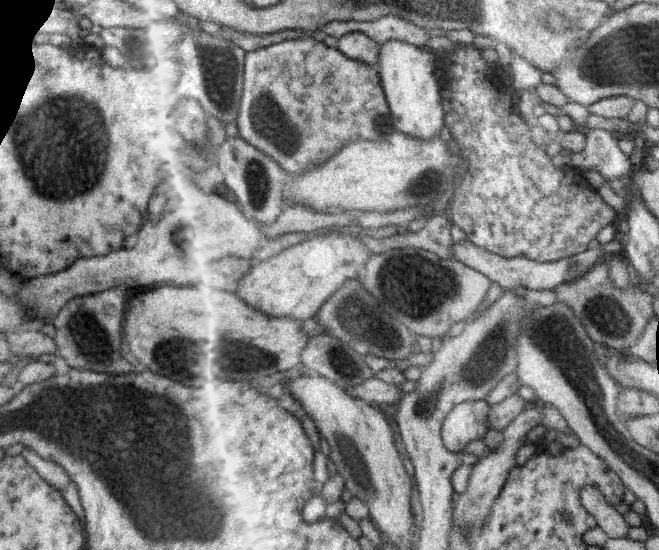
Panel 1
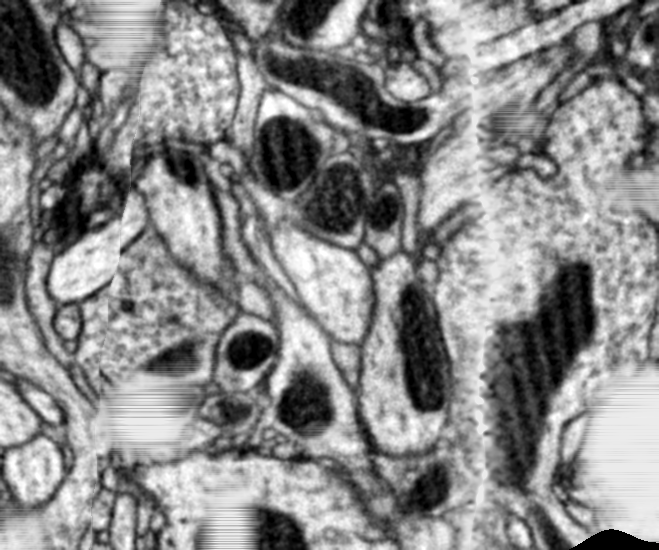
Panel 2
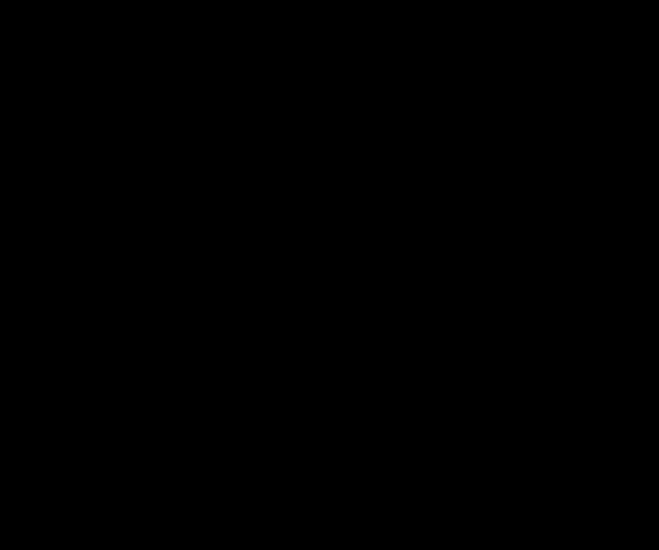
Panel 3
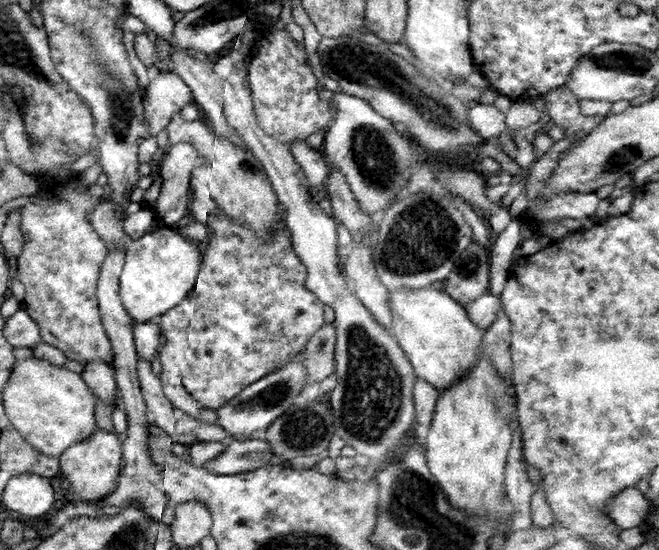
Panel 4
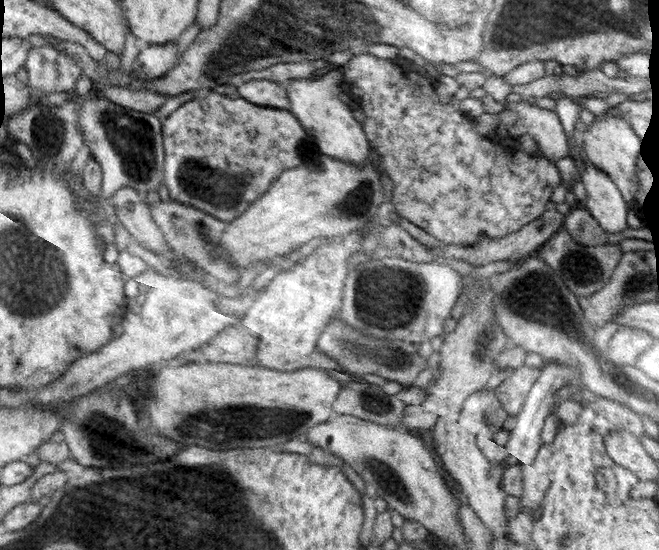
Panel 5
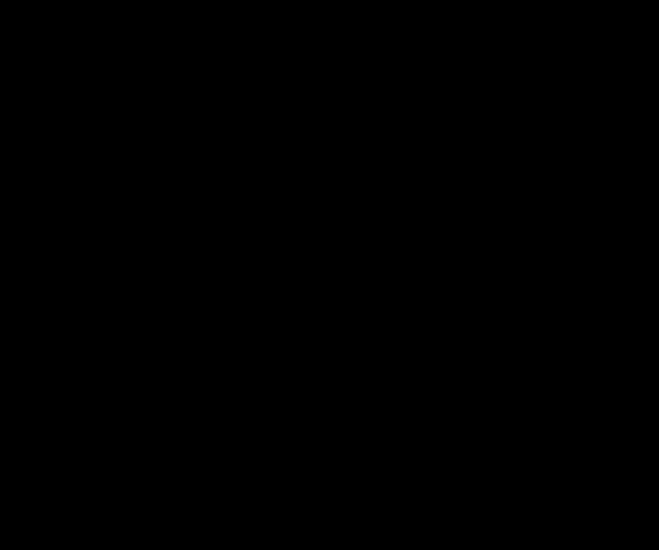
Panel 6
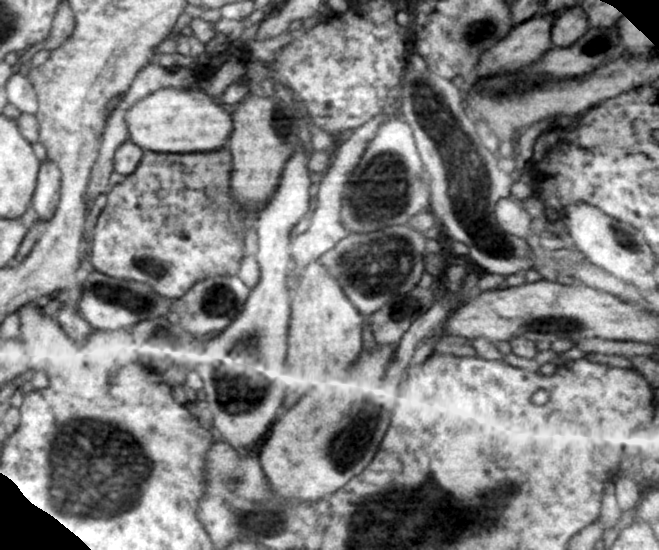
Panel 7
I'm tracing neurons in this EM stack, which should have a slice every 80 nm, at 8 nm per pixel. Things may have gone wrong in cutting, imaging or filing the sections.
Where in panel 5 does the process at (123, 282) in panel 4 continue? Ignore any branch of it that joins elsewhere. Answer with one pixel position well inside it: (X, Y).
(327, 119)

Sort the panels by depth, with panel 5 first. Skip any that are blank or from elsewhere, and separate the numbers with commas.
5, 1, 2, 7, 4

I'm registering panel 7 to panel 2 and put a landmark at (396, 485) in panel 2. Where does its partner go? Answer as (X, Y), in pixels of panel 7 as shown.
(254, 497)

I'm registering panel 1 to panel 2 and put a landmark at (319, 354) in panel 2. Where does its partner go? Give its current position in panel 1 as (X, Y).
(233, 249)

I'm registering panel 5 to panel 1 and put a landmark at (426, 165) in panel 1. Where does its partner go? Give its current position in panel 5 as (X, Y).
(362, 176)

